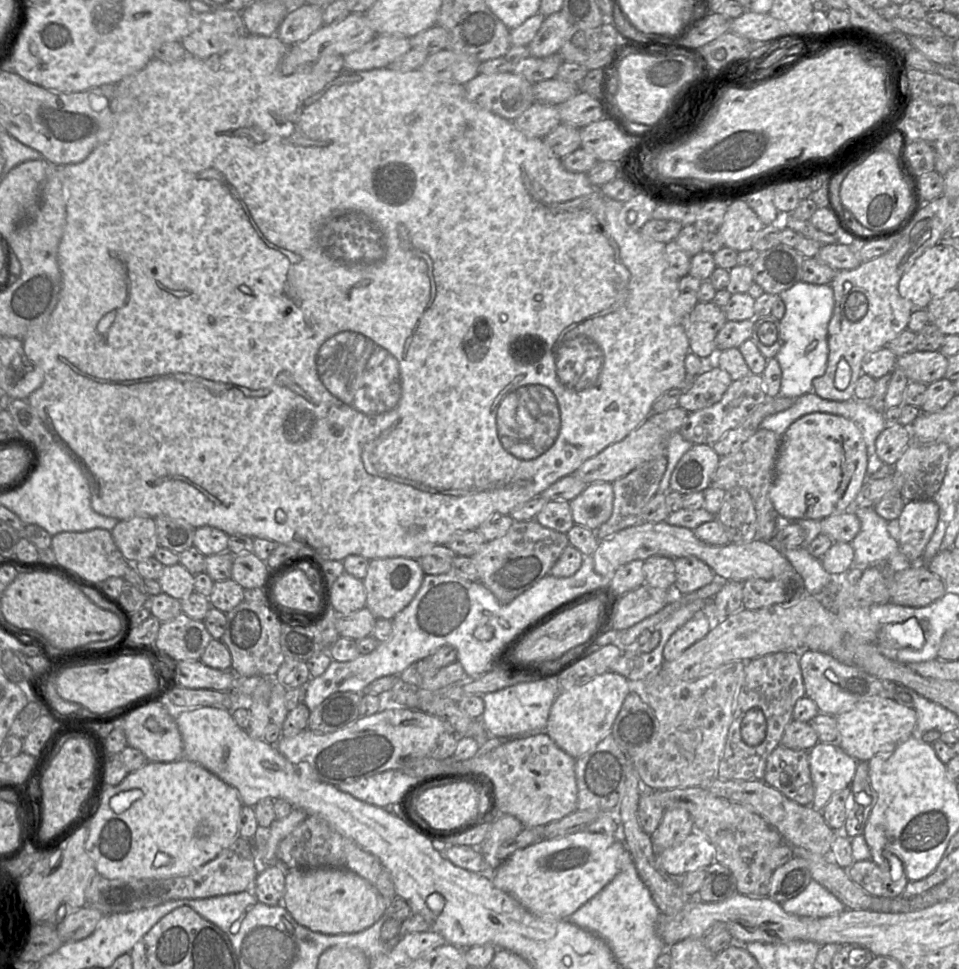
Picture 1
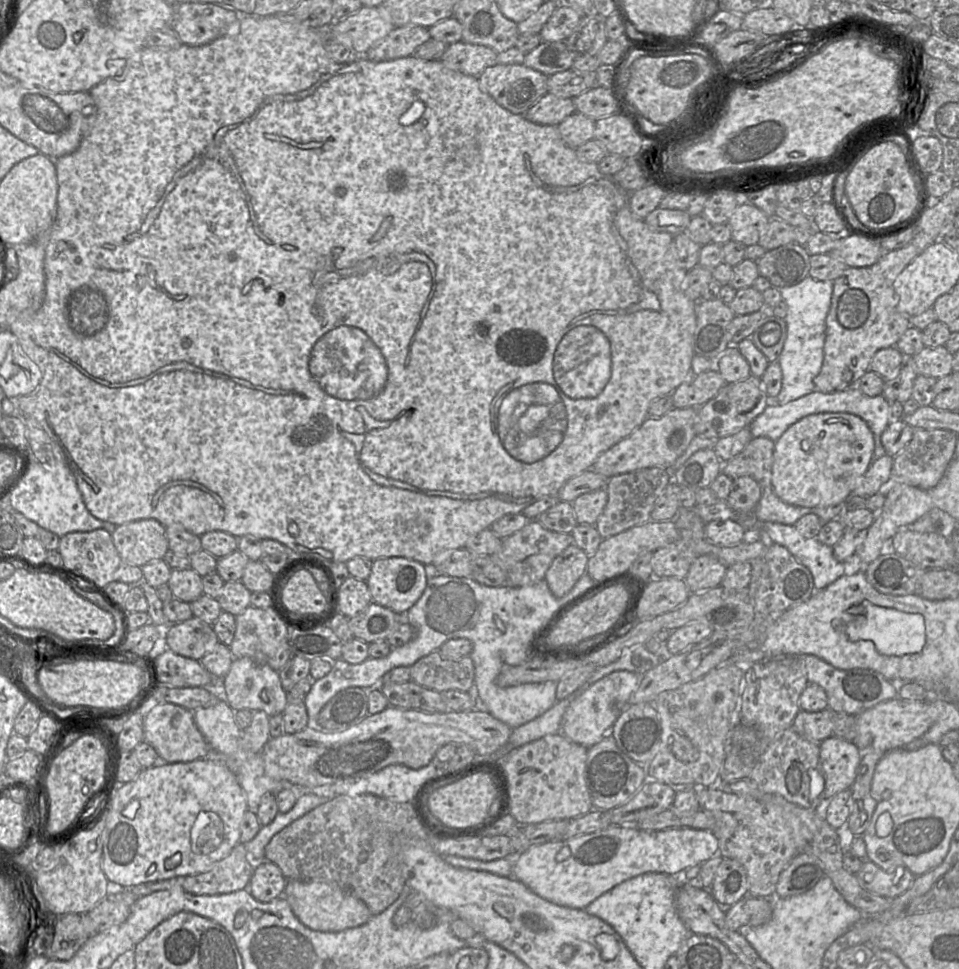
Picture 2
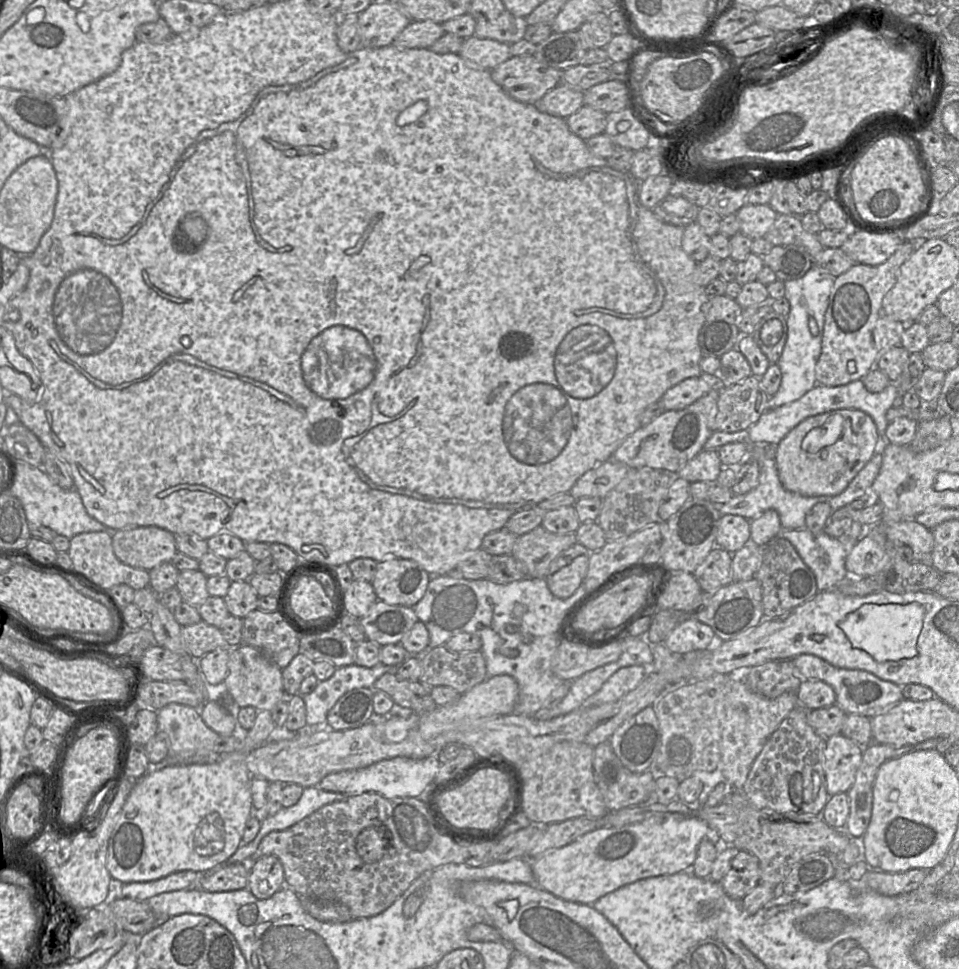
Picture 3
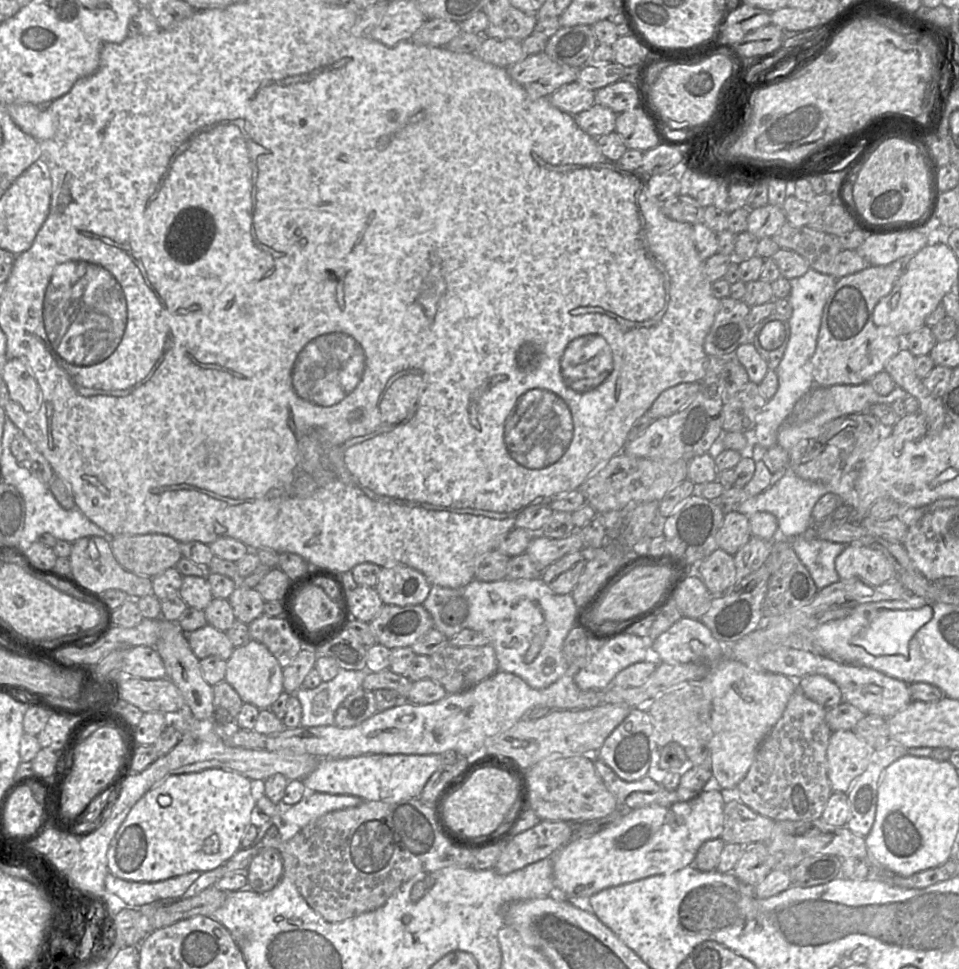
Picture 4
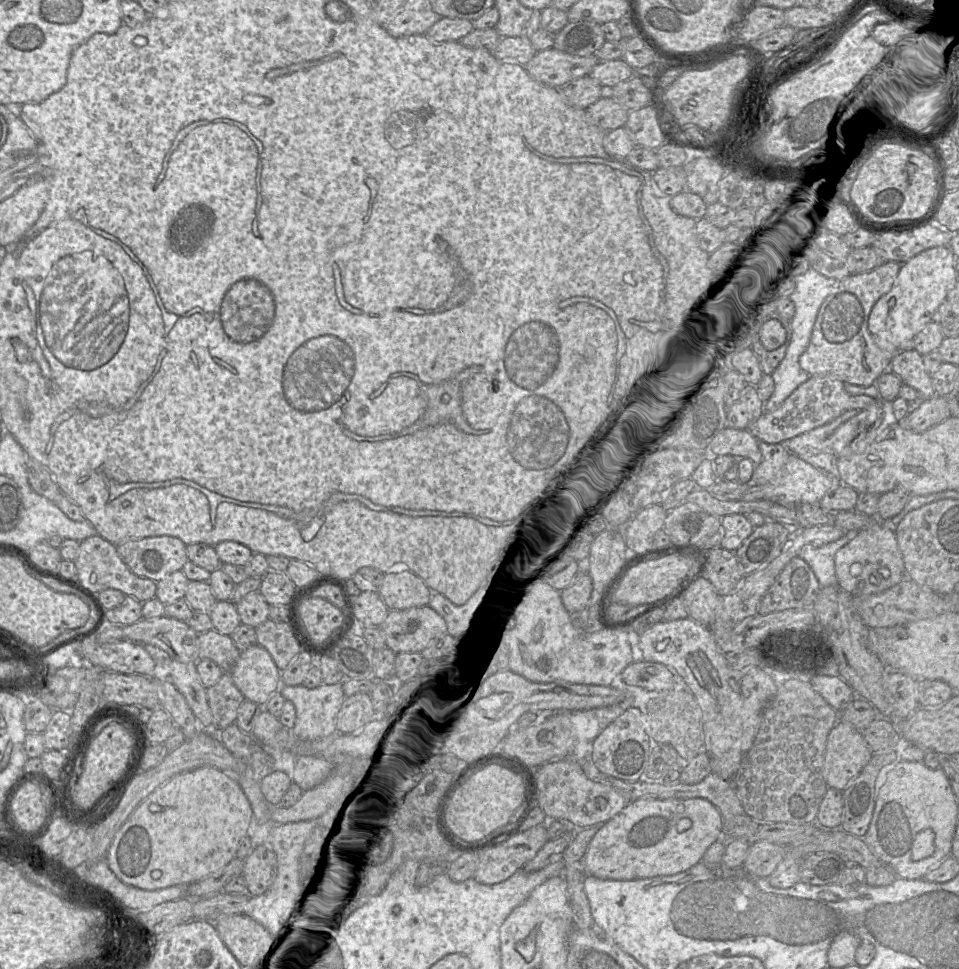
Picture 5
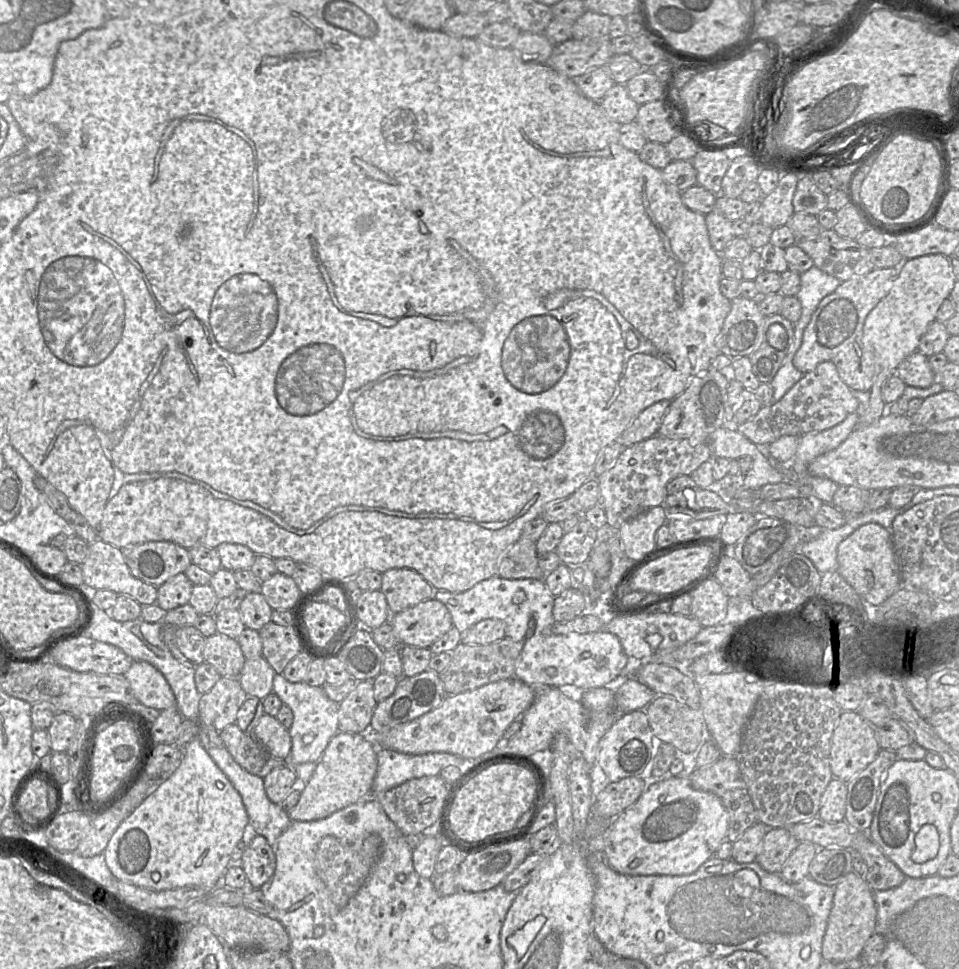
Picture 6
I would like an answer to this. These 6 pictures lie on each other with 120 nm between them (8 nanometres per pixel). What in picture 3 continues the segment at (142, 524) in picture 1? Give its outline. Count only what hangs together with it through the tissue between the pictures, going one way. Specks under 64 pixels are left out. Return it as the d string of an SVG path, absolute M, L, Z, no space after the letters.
M157 526L121 529L111 537L116 557L134 568L150 571L177 553L175 535Z

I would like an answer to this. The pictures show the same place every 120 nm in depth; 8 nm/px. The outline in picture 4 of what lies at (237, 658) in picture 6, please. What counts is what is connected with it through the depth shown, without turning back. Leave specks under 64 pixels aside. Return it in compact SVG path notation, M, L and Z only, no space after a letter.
M209 624L186 633L186 638L199 660L208 656L216 656L227 661L234 650L234 646L226 633Z

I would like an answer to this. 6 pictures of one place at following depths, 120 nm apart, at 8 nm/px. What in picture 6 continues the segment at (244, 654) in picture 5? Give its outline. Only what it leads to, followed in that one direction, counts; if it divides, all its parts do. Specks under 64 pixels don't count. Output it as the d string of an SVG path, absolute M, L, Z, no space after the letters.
M263 656L246 659L238 676L241 687L248 696L263 700L272 692L276 672Z

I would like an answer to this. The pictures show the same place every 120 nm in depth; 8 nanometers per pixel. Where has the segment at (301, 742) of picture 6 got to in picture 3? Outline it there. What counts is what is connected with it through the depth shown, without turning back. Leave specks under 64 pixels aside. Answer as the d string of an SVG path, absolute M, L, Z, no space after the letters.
M379 663L373 667L363 667L351 664L336 668L334 674L324 681L318 681L314 690L303 695L306 709L306 725L324 725L328 711L334 706L337 700L346 692L356 688L372 688L375 681L384 673L393 672L395 667L389 667Z

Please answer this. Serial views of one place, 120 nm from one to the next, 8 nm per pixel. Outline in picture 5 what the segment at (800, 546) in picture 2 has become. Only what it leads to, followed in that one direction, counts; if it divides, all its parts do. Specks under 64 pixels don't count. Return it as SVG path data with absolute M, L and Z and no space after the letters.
M848 531L836 541L820 547L804 546L797 554L812 569L820 587L838 585L835 573L834 556L836 552L852 540L858 532Z

